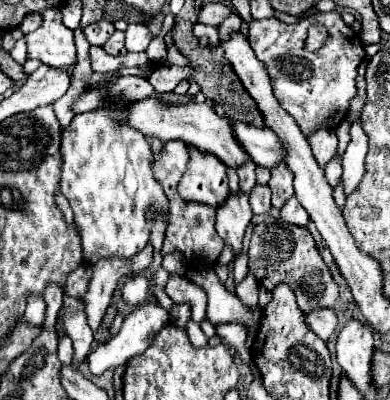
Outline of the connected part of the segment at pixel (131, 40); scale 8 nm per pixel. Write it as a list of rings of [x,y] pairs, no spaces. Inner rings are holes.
[[[131,23],[125,35],[127,35],[125,39],[127,51],[145,51],[153,41],[153,35],[145,23]]]

